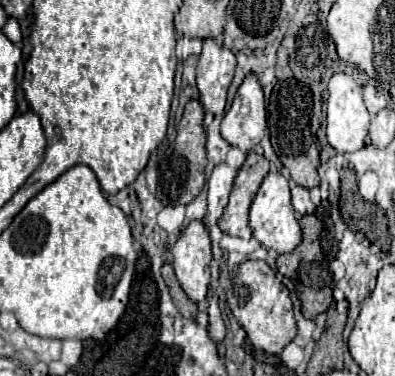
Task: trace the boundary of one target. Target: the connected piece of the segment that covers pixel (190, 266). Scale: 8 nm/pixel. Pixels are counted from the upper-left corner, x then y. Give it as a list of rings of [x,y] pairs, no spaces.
[[[191,220],[171,248],[173,268],[185,294],[201,304],[209,288],[209,266],[213,260],[211,238],[203,220]]]

